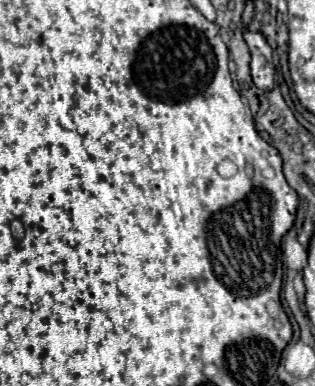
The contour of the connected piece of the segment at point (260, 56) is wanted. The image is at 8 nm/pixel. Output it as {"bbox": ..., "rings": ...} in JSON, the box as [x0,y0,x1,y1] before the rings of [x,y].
{"bbox":[244,26,274,92],"rings":[[[244,26],[244,40],[250,48],[250,54],[252,54],[252,62],[250,62],[250,70],[252,70],[252,80],[254,84],[268,92],[272,90],[274,86],[274,50],[270,48],[270,44],[266,42],[264,34],[258,32],[258,30],[250,30],[248,26]]]}

